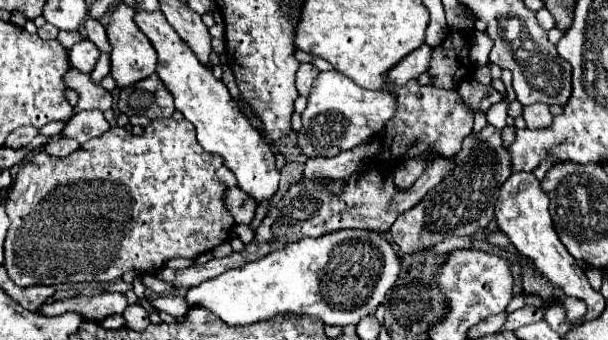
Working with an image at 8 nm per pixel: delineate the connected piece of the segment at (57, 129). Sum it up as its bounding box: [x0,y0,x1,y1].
[39,120,69,139]

